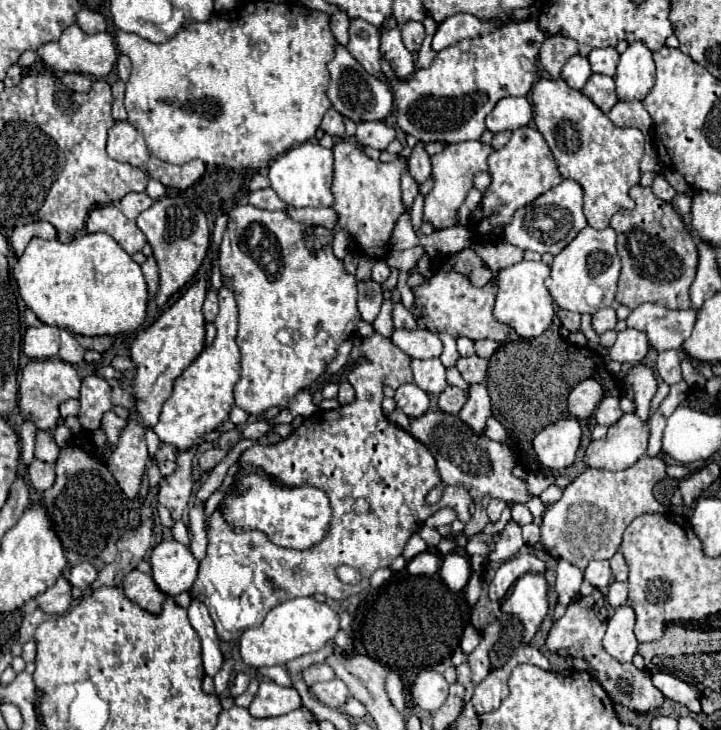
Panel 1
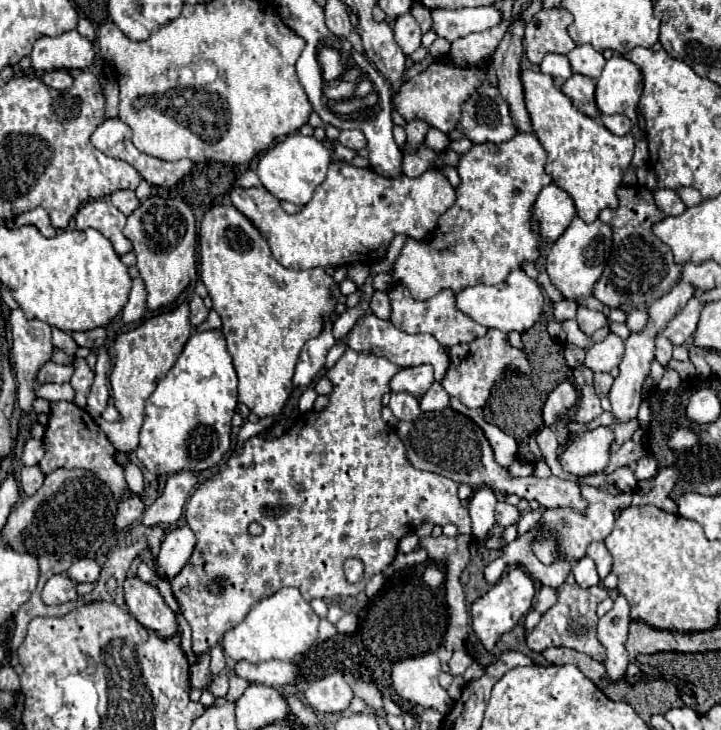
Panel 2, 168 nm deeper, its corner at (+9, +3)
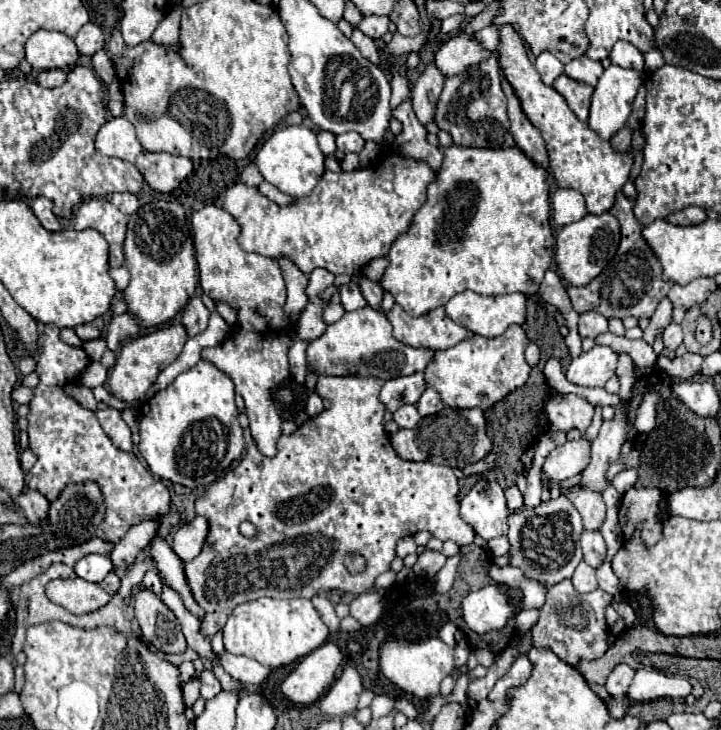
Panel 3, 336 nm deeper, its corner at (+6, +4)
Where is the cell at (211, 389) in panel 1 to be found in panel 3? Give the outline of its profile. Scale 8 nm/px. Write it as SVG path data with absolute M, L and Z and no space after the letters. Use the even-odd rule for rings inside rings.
M201 359L195 367L175 377L171 385L155 393L139 409L139 453L153 475L189 489L207 487L235 459L245 439L237 421L235 385L227 373Z

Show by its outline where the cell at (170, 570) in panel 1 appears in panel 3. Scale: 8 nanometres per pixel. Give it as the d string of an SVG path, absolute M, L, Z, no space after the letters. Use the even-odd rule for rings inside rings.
M195 517L193 521L181 525L175 535L173 535L173 551L175 555L187 563L187 561L193 561L199 553L201 553L201 547L203 547L203 541L205 541L205 535L207 535L207 519L201 519L201 517Z

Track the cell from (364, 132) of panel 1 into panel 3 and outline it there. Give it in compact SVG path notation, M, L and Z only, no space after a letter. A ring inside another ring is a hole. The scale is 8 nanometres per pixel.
M343 133L343 135L337 135L337 149L343 151L343 153L359 153L363 149L365 141L361 139L361 135L357 133Z

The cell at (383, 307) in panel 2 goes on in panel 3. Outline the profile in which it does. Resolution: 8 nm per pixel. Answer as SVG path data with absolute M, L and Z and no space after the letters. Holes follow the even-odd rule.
M363 277L363 281L361 281L361 293L363 293L363 297L367 299L367 303L373 307L373 309L381 309L381 299L383 299L383 289L381 289L381 285L379 283L375 283L375 281L371 281L371 279L367 279L367 277Z

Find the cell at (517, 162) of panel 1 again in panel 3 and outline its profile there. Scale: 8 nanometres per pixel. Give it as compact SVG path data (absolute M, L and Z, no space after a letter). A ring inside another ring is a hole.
M517 145L505 149L459 147L443 151L443 167L435 183L429 185L425 205L413 217L411 229L401 235L389 251L389 267L381 287L409 313L423 315L433 307L445 305L453 295L471 289L479 295L499 295L521 291L533 295L539 291L543 273L553 261L553 235L549 225L551 173L527 157Z

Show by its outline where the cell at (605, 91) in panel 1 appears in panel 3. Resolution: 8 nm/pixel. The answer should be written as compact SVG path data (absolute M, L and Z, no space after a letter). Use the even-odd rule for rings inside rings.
M559 75L553 83L553 87L565 97L569 109L577 115L577 119L587 121L589 119L589 105L591 105L591 95L593 87L579 83L567 75Z

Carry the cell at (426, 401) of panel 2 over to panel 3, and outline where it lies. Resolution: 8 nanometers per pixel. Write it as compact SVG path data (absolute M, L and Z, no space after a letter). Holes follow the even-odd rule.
M427 387L427 389L423 391L419 403L417 403L417 409L419 409L419 413L421 413L423 417L425 417L425 415L435 415L435 413L441 411L443 407L445 407L445 405L443 405L439 393L437 393L433 387Z

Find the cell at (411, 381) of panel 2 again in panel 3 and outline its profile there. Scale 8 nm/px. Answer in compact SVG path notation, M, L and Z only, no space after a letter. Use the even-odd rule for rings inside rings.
M413 373L407 377L389 379L381 389L381 403L393 413L403 403L417 403L421 393L427 389L425 373Z

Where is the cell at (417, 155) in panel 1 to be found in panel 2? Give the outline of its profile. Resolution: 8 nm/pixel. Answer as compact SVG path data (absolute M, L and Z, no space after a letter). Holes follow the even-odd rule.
M410 120L410 122L406 124L406 134L408 134L406 150L408 150L408 152L414 152L414 150L418 148L418 144L424 140L428 128L430 128L430 124L426 124L424 120Z

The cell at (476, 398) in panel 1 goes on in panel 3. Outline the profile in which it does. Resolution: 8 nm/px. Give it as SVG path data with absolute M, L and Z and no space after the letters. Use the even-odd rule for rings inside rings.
M519 325L509 327L499 337L481 337L473 335L473 339L465 339L455 347L439 351L425 369L425 379L429 387L439 391L441 401L449 407L457 409L473 409L481 407L483 411L493 407L505 395L523 387L531 375L531 365L525 361L525 345L529 339Z

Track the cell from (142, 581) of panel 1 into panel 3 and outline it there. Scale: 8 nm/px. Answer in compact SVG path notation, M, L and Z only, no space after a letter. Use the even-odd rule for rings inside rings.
M141 589L135 595L135 617L139 621L143 637L155 649L163 653L183 653L187 649L179 619L153 591Z

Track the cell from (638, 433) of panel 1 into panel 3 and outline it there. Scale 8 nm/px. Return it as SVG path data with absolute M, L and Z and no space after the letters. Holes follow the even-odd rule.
M581 437L577 441L567 441L565 445L555 447L543 465L543 475L551 481L567 481L579 475L591 459L591 441Z

